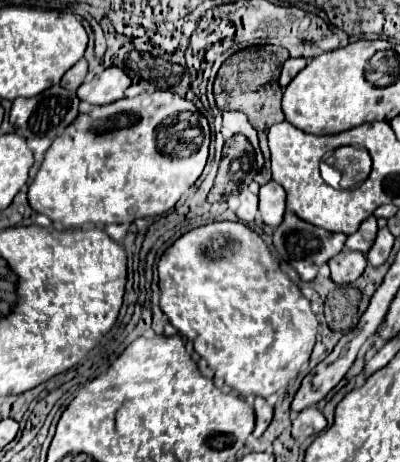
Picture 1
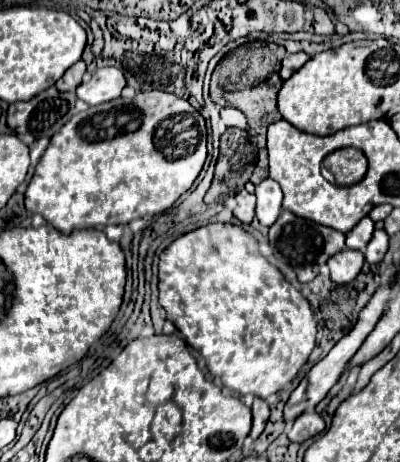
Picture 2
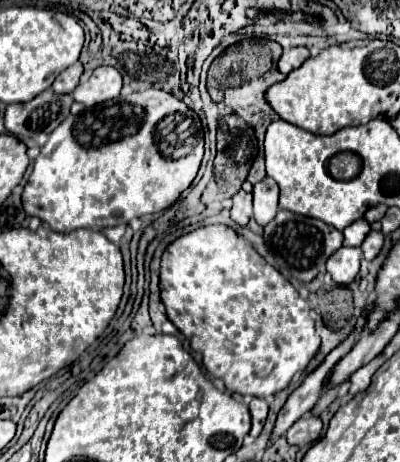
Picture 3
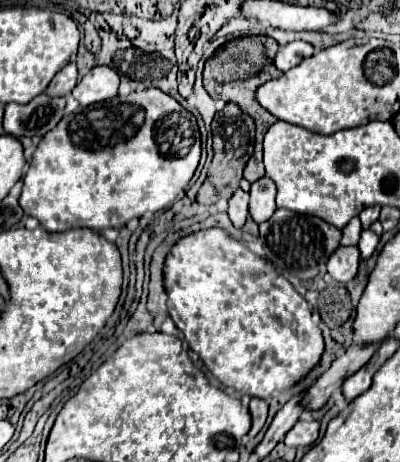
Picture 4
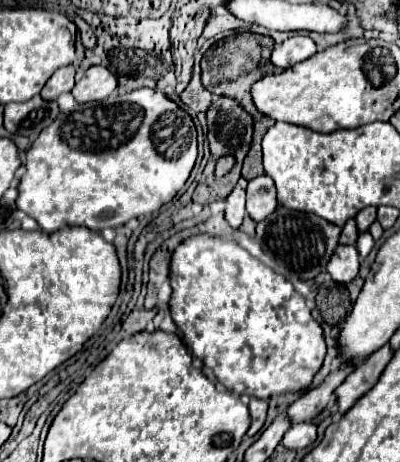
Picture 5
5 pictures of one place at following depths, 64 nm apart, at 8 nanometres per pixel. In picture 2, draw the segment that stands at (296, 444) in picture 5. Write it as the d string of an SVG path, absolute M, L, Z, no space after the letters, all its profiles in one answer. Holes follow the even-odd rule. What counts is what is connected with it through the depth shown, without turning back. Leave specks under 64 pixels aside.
M304 412L302 416L298 416L288 432L288 438L292 442L306 442L310 438L316 438L320 432L324 430L324 420L318 412Z

